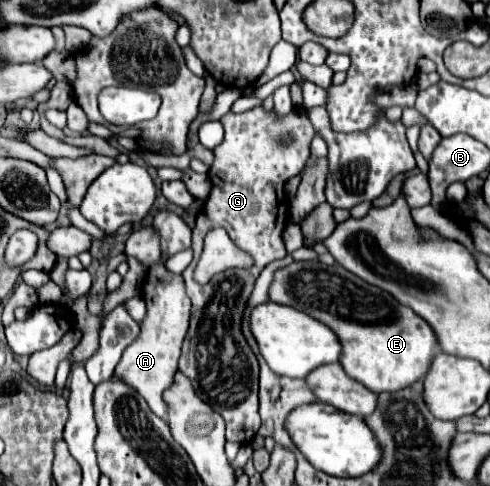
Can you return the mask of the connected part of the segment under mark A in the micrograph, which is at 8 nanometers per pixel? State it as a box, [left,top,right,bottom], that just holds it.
[115,258,191,418]

